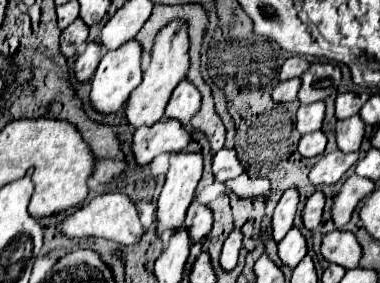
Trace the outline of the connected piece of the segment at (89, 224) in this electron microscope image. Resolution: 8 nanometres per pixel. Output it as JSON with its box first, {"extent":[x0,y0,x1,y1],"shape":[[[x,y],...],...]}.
{"extent":[57,192,143,244],"shape":[[[119,192],[91,198],[89,202],[79,206],[73,214],[69,214],[61,222],[57,222],[57,230],[67,238],[95,236],[95,238],[113,240],[119,244],[133,244],[143,236],[143,226],[139,224],[139,214],[137,214],[133,202],[125,194],[119,194]]]}

